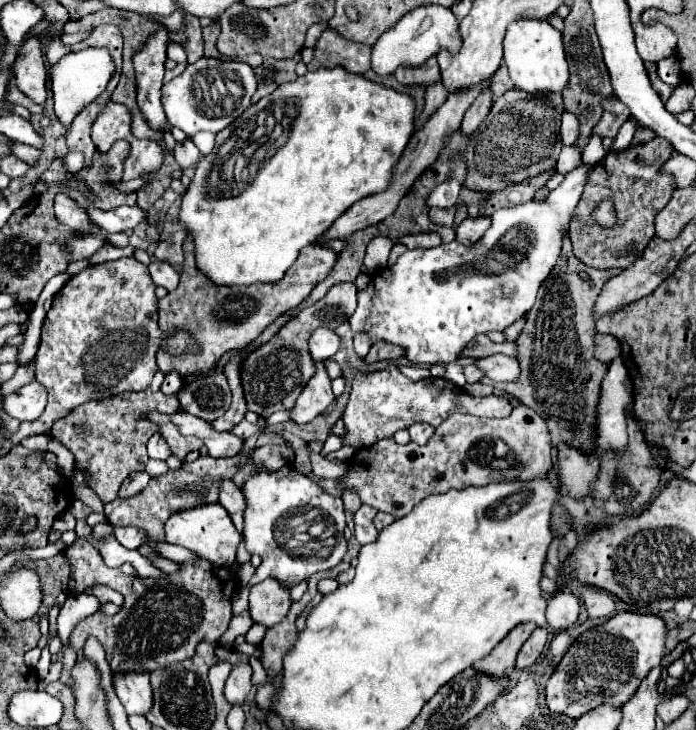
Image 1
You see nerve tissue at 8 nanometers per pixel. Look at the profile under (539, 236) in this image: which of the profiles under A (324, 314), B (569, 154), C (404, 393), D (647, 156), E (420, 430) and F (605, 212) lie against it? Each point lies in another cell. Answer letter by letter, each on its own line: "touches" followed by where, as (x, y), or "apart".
A: touches (356, 305)
B: touches (573, 169)
C: touches (452, 383)
D: touches (579, 200)
E: apart
F: apart

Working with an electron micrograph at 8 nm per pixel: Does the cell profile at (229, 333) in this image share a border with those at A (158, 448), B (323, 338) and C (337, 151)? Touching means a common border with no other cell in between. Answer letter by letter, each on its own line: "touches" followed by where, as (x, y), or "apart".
A: apart
B: apart
C: touches (241, 284)

